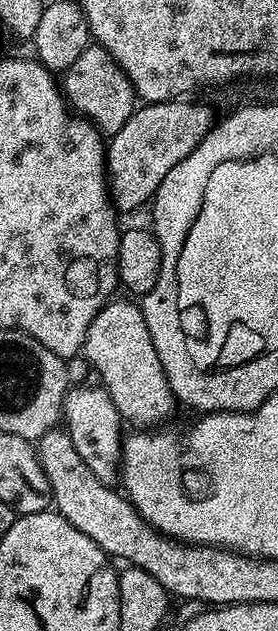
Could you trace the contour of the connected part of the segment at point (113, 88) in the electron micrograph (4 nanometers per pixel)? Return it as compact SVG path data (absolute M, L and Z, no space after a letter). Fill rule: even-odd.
M91 44L80 52L76 64L65 70L60 78L60 89L73 113L86 118L103 135L120 132L136 109L134 85L104 47Z

